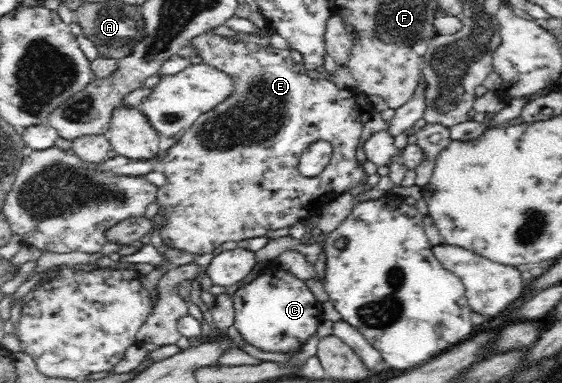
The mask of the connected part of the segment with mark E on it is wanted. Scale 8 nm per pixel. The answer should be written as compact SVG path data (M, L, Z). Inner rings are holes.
M205 31L197 37L193 37L190 43L193 49L197 51L197 55L201 57L204 64L210 65L219 71L227 74L232 81L232 90L229 97L224 99L207 113L203 113L197 118L184 132L184 134L167 149L162 155L161 164L159 168L164 173L166 183L156 193L155 202L159 205L159 210L163 210L163 214L167 216L167 223L165 227L161 227L160 235L163 243L169 248L185 251L194 255L201 255L211 253L215 248L222 244L235 241L241 242L244 239L251 239L252 237L266 236L269 231L281 229L282 227L292 226L297 221L304 221L312 214L321 212L321 207L327 203L329 199L336 198L349 189L362 185L365 187L367 181L367 174L364 172L362 164L355 158L357 155L357 145L361 139L361 130L363 124L367 122L373 114L373 108L366 94L361 91L352 89L339 89L334 83L327 79L313 79L307 75L307 68L302 62L295 62L288 49L277 49L277 47L263 47L257 43L245 43L245 41L237 41L237 39L230 39L230 37L221 37L215 31ZM316 141L329 141L333 148L333 155L330 162L323 168L321 173L313 177L305 177L300 174L298 170L300 157L312 143Z

